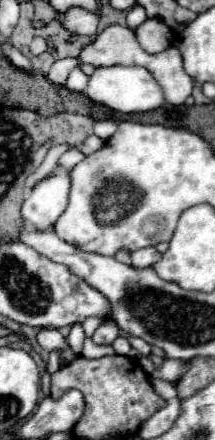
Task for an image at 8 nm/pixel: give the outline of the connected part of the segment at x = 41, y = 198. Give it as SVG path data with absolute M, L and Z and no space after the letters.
M58 171L56 175L42 179L22 203L22 219L38 231L52 229L68 205L68 191L70 175L66 171Z

